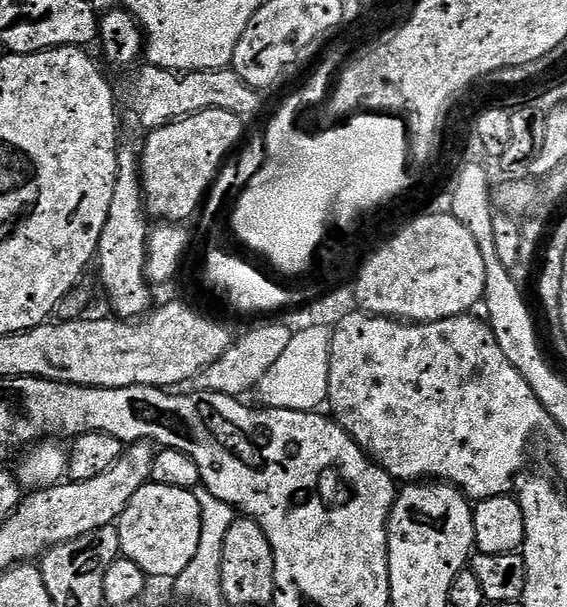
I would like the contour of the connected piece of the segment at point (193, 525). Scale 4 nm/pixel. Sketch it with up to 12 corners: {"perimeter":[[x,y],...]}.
{"perimeter":[[151,482],[117,525],[122,557],[173,580],[197,556],[195,490]]}

